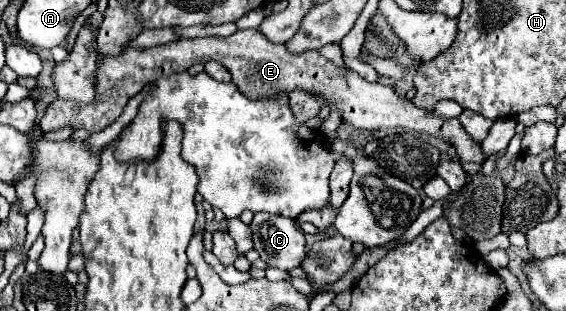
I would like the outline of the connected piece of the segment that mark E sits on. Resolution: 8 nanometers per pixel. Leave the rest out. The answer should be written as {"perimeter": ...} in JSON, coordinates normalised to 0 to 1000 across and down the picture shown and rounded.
{"perimeter":[[[419,96],[405,122],[376,122],[376,116],[341,122],[341,129],[323,122],[323,129],[299,135],[288,148],[270,148],[270,154],[224,154],[221,174],[214,174],[214,186],[193,186],[193,199],[175,206],[171,219],[175,289],[157,354],[143,354],[136,334],[111,328],[101,315],[72,379],[72,412],[87,424],[97,412],[111,412],[118,399],[136,405],[140,392],[150,386],[154,418],[178,424],[214,373],[221,334],[242,296],[249,296],[249,283],[260,264],[267,264],[281,238],[313,238],[348,199],[362,206],[369,193],[390,199],[408,232],[412,270],[440,315],[475,315],[479,302],[489,302],[489,296],[518,296],[521,283],[532,283],[549,302],[567,302],[578,341],[592,334],[606,360],[606,386],[627,412],[638,412],[638,418],[716,412],[740,431],[758,431],[793,457],[804,476],[814,521],[846,521],[846,527],[857,521],[850,463],[839,457],[818,418],[807,379],[776,379],[761,354],[733,347],[726,322],[705,309],[698,289],[673,270],[655,270],[641,257],[634,238],[627,238],[624,225],[595,219],[592,206],[574,193],[560,161],[542,161],[528,180],[518,180],[511,174],[511,161],[504,161],[500,141],[482,141],[468,129],[454,96]]]}

